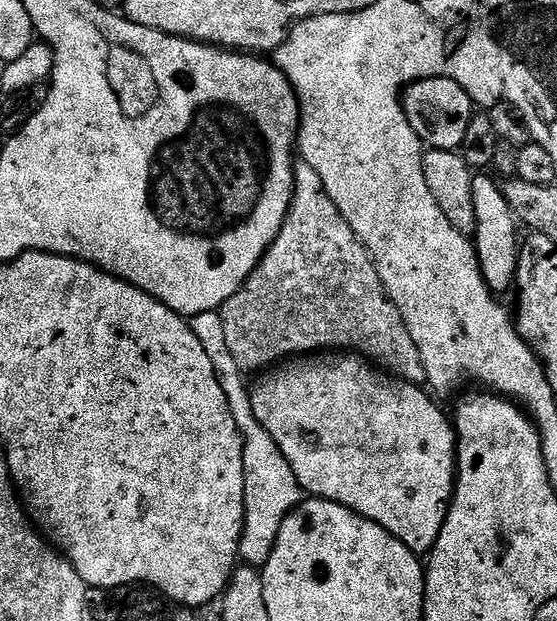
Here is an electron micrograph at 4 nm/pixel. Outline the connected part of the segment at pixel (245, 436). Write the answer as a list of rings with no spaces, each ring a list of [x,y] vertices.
[[[218,311],[200,313],[189,320],[189,325],[200,340],[200,345],[204,345],[204,353],[208,353],[212,369],[216,369],[220,389],[224,389],[224,397],[228,397],[232,417],[236,417],[236,425],[240,429],[244,449],[244,529],[238,558],[247,567],[261,569],[266,566],[268,557],[272,557],[276,537],[280,537],[280,525],[284,525],[295,507],[303,502],[304,492],[296,481],[296,473],[292,473],[292,465],[288,465],[288,457],[280,453],[280,445],[272,441],[272,433],[268,433],[268,429],[256,421],[256,413],[252,413],[248,379],[236,365],[232,349],[228,349],[221,314]]]

